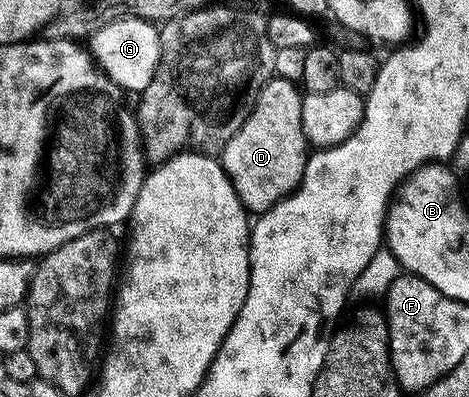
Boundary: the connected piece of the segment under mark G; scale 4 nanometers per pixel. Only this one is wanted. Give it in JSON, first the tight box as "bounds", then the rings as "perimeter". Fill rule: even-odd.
{"bounds":[88,17,161,92],"perimeter":[[[116,17],[99,28],[93,37],[88,39],[88,49],[91,51],[98,67],[112,79],[122,91],[140,92],[151,84],[161,59],[161,32],[154,23],[142,18]]]}

